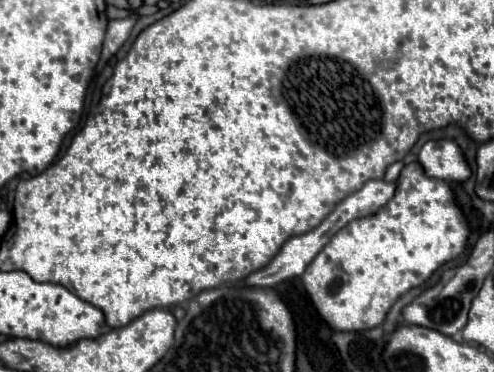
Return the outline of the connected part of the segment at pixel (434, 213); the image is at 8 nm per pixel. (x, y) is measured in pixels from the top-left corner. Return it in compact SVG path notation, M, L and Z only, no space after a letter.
M415 161L401 169L395 185L395 195L387 205L383 205L375 215L355 219L345 225L303 273L303 285L307 279L307 293L315 309L335 331L363 331L381 325L393 303L403 293L411 287L423 285L443 263L457 259L465 251L471 233L469 223L447 181L427 177Z

